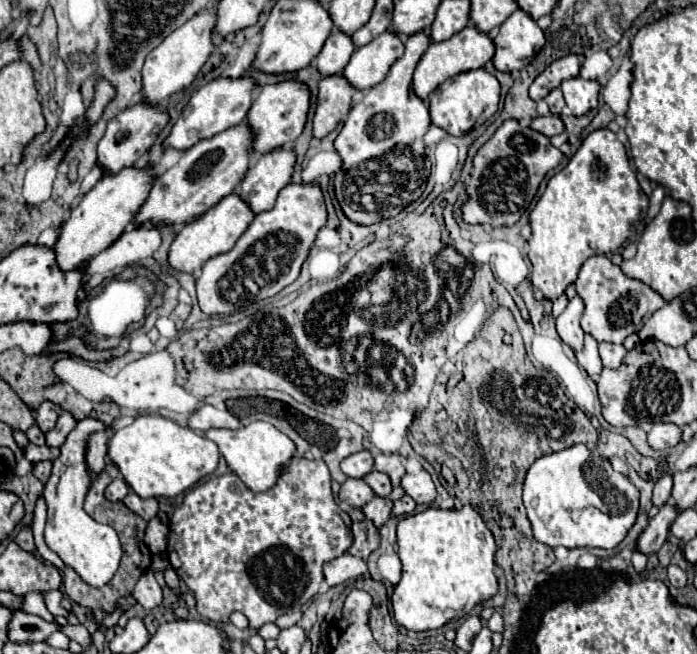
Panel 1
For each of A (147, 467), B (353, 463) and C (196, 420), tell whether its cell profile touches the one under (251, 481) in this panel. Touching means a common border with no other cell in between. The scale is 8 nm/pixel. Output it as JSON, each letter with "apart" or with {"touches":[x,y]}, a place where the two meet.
{"A":{"touches":[216,445]},"B":"apart","C":{"touches":[222,427]}}

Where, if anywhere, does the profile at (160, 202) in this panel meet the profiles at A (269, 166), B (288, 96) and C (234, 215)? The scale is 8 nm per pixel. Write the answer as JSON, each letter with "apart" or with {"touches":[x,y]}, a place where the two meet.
{"A":{"touches":[246,172]},"B":{"touches":[251,135]},"C":{"touches":[208,208]}}

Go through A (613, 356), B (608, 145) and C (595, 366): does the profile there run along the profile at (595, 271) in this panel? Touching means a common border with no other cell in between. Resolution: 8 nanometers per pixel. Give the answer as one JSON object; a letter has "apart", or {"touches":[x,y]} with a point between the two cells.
{"A":{"touches":[610,342]},"B":{"touches":[586,260]},"C":{"touches":[592,337]}}

